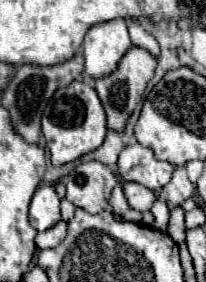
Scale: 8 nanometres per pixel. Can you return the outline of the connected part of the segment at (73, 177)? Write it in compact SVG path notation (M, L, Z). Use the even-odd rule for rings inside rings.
M100 161L80 163L64 177L66 199L88 213L108 209L108 199L118 183L116 175Z

